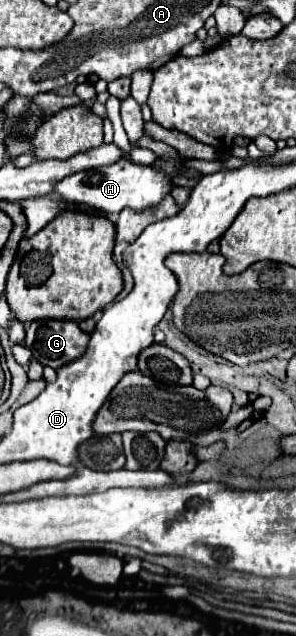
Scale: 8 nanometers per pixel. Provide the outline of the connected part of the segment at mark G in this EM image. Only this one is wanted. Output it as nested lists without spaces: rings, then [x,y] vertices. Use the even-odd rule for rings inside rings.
[[[37,320],[31,322],[25,336],[25,346],[31,350],[33,360],[55,370],[81,358],[87,342],[89,334],[75,320]]]

